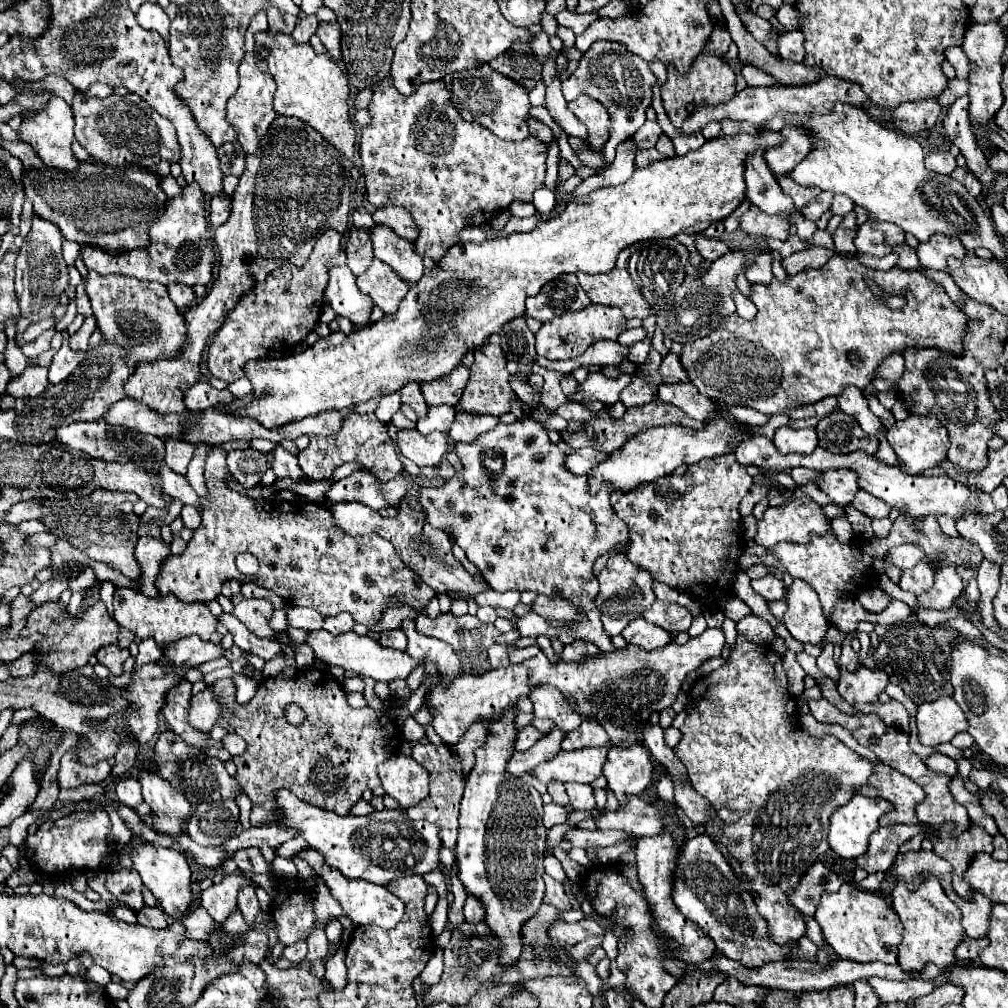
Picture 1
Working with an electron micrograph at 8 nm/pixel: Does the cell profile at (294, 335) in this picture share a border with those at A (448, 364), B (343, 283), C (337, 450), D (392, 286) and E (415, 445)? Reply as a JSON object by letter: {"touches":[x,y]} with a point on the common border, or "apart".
{"A":{"touches":[248,362]},"B":{"touches":[326,283]},"C":"apart","D":"apart","E":"apart"}

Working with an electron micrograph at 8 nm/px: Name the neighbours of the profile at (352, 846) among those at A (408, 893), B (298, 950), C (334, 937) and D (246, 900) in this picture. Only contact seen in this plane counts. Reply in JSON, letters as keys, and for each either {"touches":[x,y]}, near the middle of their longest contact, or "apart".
{"A":{"touches":[403,876]},"B":"apart","C":"apart","D":"apart"}

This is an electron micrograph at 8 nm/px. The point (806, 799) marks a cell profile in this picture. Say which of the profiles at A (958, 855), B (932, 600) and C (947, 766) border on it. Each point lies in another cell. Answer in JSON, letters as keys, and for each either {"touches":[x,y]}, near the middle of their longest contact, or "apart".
{"A":"apart","B":"apart","C":"apart"}

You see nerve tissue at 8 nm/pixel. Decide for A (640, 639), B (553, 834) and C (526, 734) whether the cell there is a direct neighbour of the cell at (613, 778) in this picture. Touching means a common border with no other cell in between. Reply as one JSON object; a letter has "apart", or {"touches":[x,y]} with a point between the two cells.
{"A":"apart","B":"apart","C":"apart"}

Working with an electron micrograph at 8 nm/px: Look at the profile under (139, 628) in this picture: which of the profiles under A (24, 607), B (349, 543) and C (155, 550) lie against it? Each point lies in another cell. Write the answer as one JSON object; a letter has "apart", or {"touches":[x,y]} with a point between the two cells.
{"A":"apart","B":{"touches":[181,599]},"C":{"touches":[144,594]}}

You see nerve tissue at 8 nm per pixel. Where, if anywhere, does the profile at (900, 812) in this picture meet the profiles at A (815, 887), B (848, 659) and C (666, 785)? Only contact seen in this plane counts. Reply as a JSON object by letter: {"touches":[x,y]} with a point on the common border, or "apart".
{"A":"apart","B":"apart","C":"apart"}

